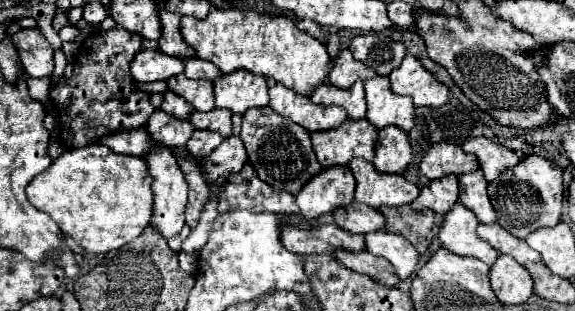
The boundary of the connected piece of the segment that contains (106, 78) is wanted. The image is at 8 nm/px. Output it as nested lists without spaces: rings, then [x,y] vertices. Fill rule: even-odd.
[[[116,26],[112,30],[90,32],[82,44],[88,44],[88,50],[82,50],[82,54],[76,58],[72,78],[60,76],[50,86],[50,98],[54,106],[60,108],[58,122],[62,142],[68,148],[94,144],[106,134],[144,128],[150,114],[154,114],[150,94],[136,88],[130,74],[130,62],[142,50],[142,36]]]

